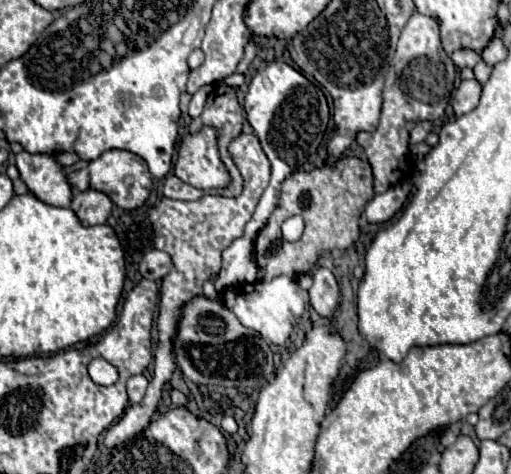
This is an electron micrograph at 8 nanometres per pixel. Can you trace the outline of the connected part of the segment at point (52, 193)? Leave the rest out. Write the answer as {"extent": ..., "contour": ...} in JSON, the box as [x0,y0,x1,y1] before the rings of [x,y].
{"extent":[16,154,72,206],"contour":[[[16,154],[16,166],[20,178],[42,202],[52,206],[70,206],[72,186],[64,168],[50,154]]]}

